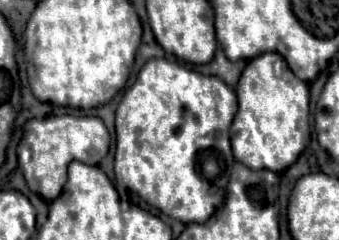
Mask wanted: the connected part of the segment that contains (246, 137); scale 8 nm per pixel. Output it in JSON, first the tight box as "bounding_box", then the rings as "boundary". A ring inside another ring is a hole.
{"bounding_box":[229,52,309,172],"boundary":[[[265,52],[247,62],[235,92],[239,98],[239,112],[229,132],[235,158],[251,170],[267,168],[273,172],[283,172],[305,148],[301,122],[305,122],[309,116],[307,82],[299,80],[287,68],[287,62],[281,54]]]}

